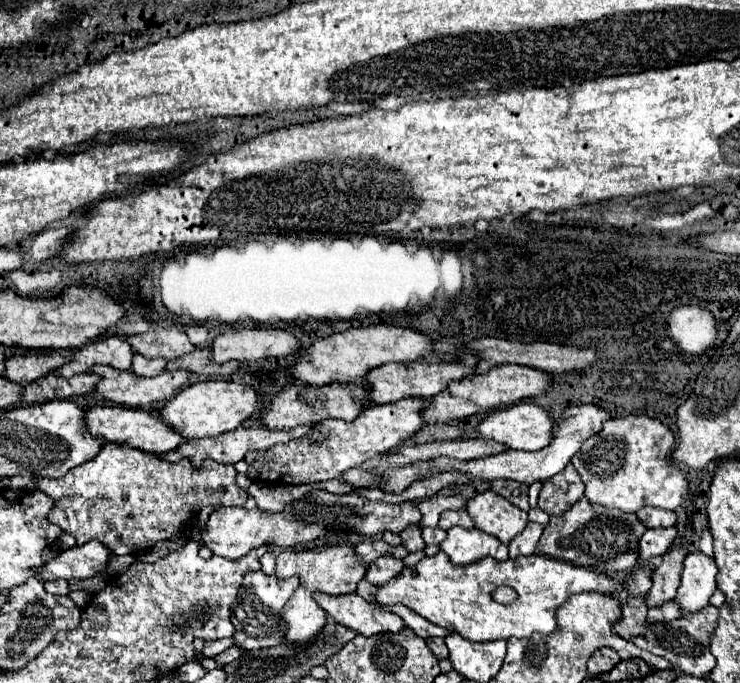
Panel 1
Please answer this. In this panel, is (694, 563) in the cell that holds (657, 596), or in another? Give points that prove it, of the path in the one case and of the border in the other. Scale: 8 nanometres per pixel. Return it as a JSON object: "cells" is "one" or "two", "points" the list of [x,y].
{"cells":"two","points":[[673,600],[677,595],[680,575],[684,568],[684,559],[688,556],[688,553]]}

